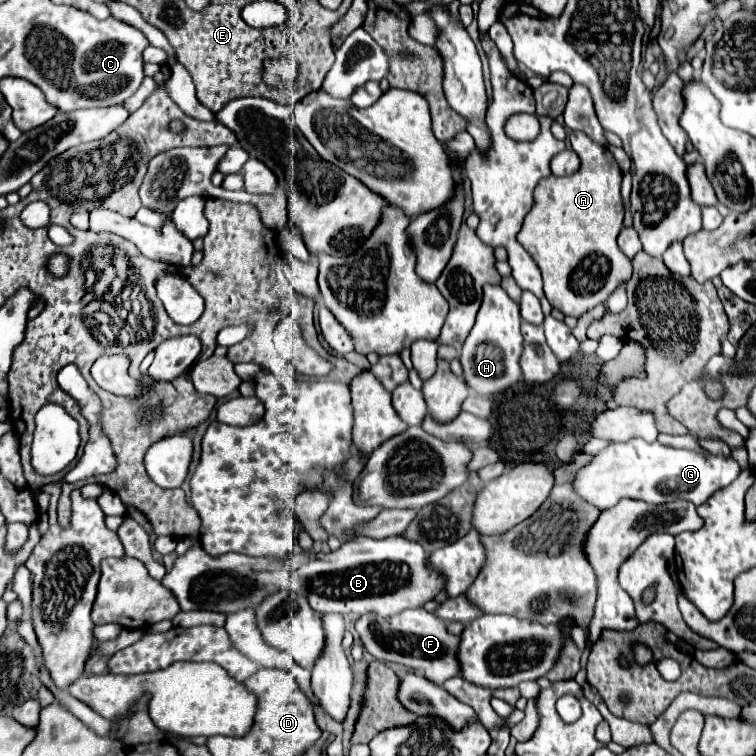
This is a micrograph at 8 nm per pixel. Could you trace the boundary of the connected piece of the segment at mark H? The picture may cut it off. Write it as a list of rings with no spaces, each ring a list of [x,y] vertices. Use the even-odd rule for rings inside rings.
[[[492,284],[484,286],[484,298],[476,316],[476,324],[470,330],[460,354],[464,382],[478,396],[488,396],[488,398],[508,390],[522,376],[518,362],[522,356],[522,348],[524,348],[524,340],[520,334],[518,304],[502,290],[502,286],[492,286]]]

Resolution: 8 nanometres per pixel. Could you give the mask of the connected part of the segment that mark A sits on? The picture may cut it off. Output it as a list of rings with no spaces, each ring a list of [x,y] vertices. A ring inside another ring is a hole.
[[[572,132],[569,140],[582,160],[580,170],[566,178],[540,180],[534,192],[534,206],[524,218],[518,242],[538,264],[552,308],[564,316],[580,318],[632,278],[632,262],[616,244],[624,219],[620,166],[608,146],[592,142],[584,132]]]

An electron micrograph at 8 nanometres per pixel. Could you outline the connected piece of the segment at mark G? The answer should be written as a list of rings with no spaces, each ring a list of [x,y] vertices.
[[[632,438],[626,444],[610,444],[598,452],[588,466],[578,470],[574,486],[584,500],[598,506],[600,510],[618,504],[622,498],[644,500],[650,504],[666,504],[684,498],[700,506],[714,492],[732,484],[740,472],[740,464],[732,456],[692,452],[664,446],[660,442],[650,444],[640,438]]]

